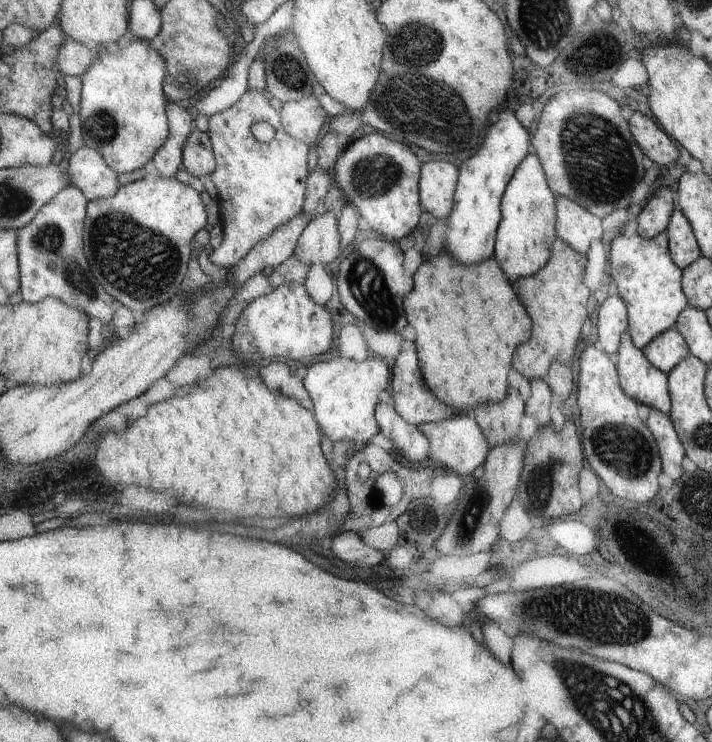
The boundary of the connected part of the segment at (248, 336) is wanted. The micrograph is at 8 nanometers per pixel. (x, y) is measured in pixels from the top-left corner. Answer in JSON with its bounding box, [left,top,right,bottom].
[230,283,333,360]

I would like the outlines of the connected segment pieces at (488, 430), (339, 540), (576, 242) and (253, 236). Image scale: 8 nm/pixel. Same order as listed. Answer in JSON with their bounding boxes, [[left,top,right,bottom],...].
[[470,388,523,449],[327,531,385,568],[555,196,601,255],[208,89,307,269]]

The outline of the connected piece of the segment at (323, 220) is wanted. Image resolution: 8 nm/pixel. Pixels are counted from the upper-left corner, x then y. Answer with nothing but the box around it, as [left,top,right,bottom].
[293,212,342,266]

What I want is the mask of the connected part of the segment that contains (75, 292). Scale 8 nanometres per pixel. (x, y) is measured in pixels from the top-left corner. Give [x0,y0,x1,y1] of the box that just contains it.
[16,185,114,325]

